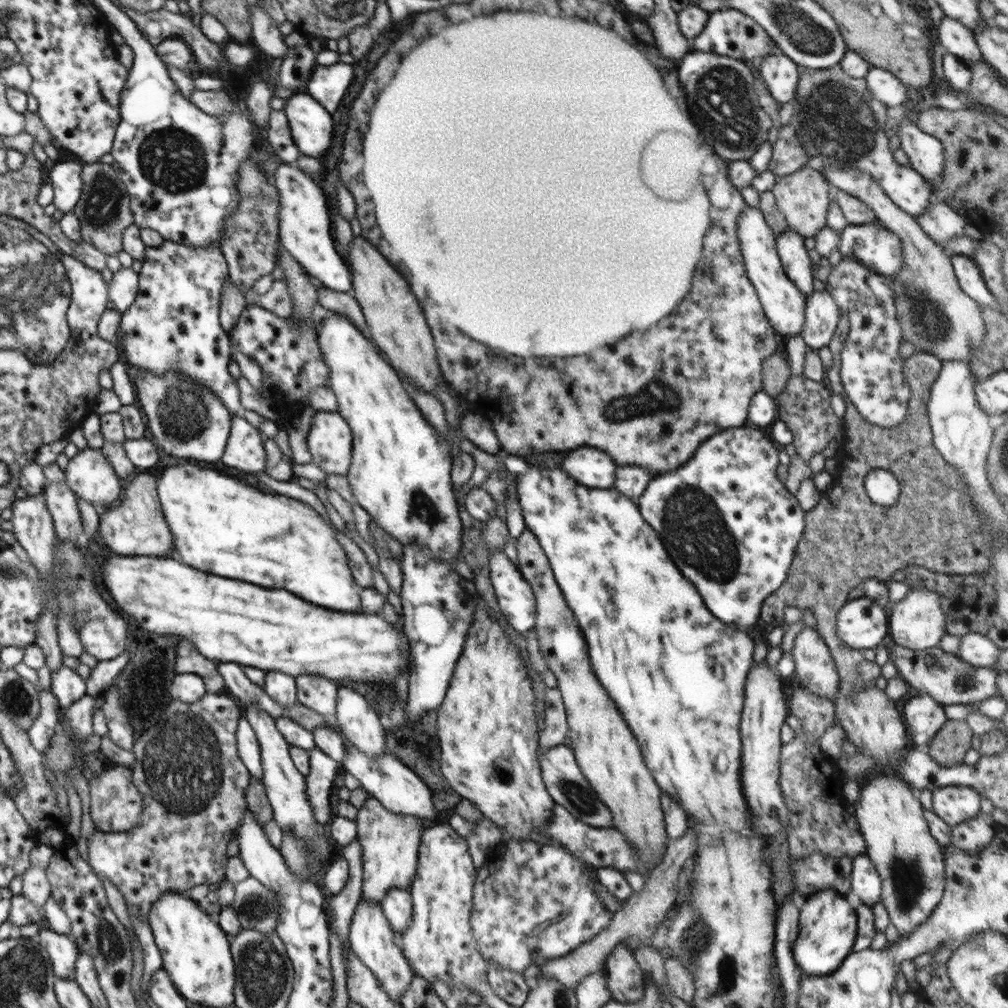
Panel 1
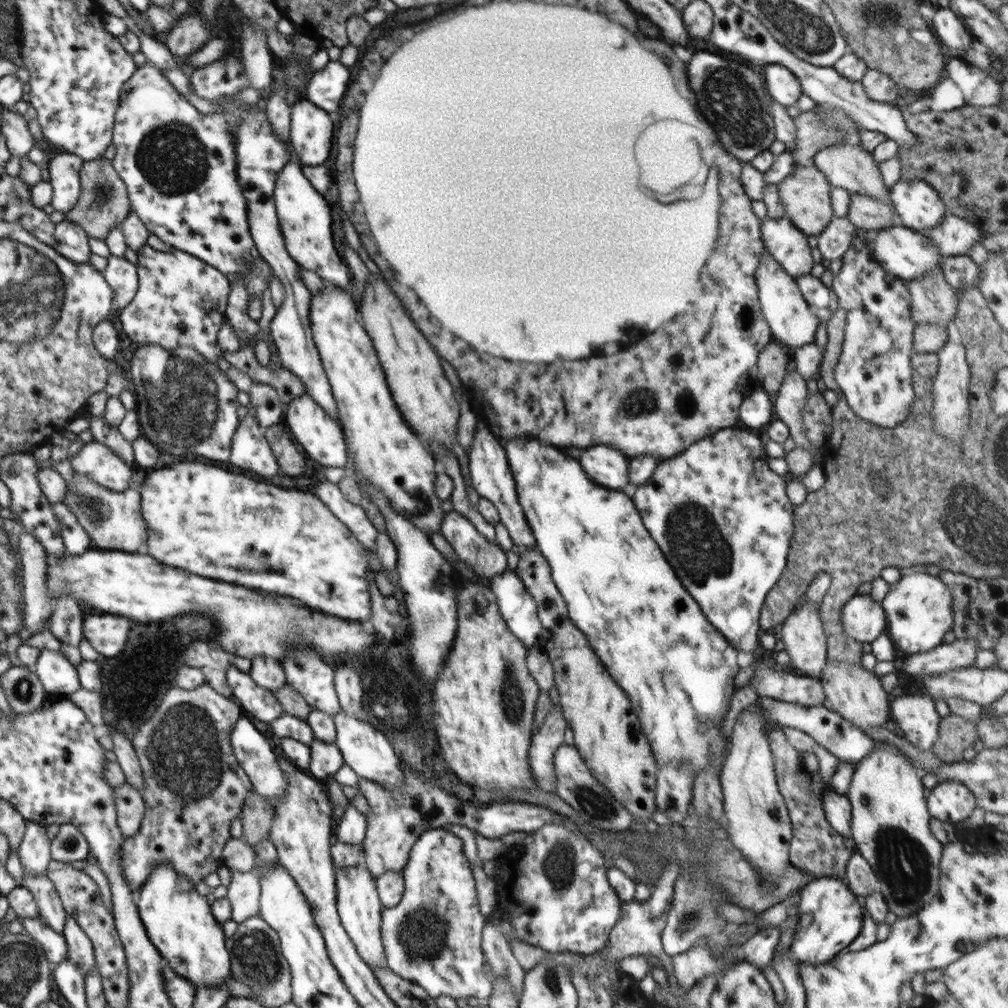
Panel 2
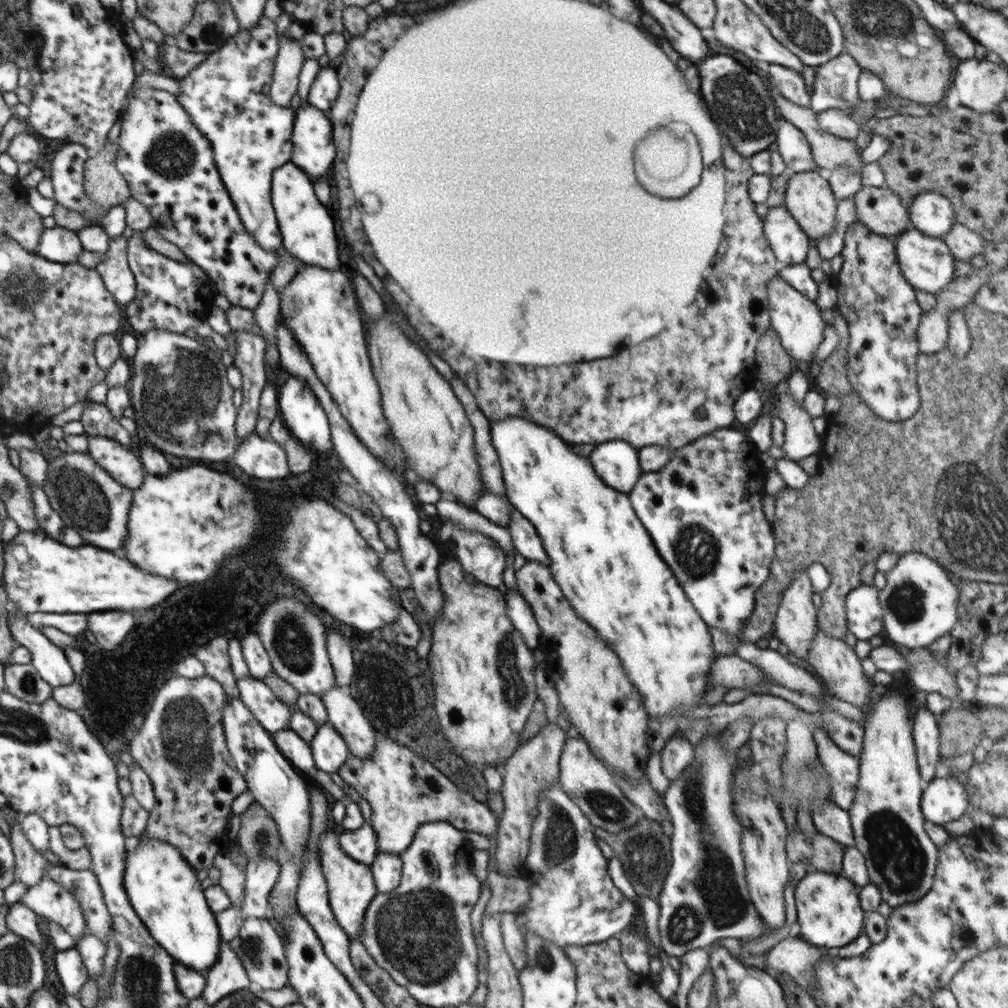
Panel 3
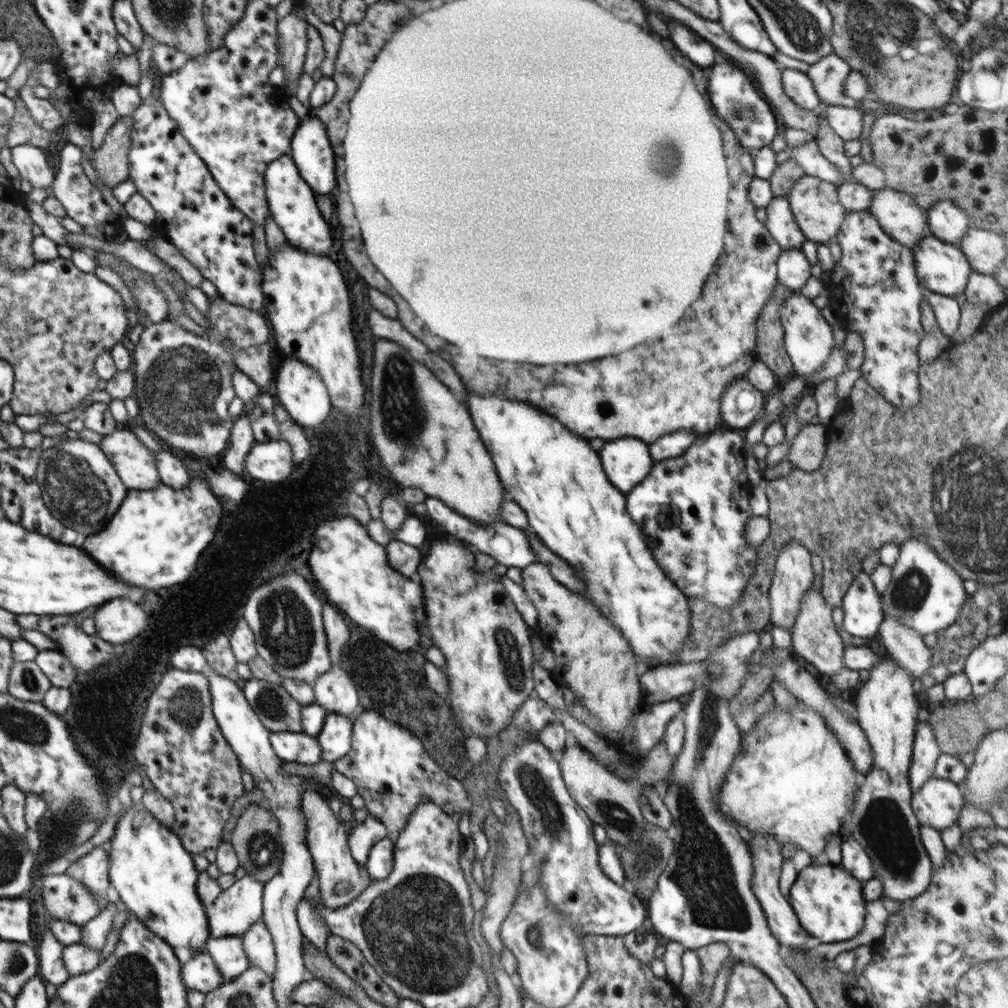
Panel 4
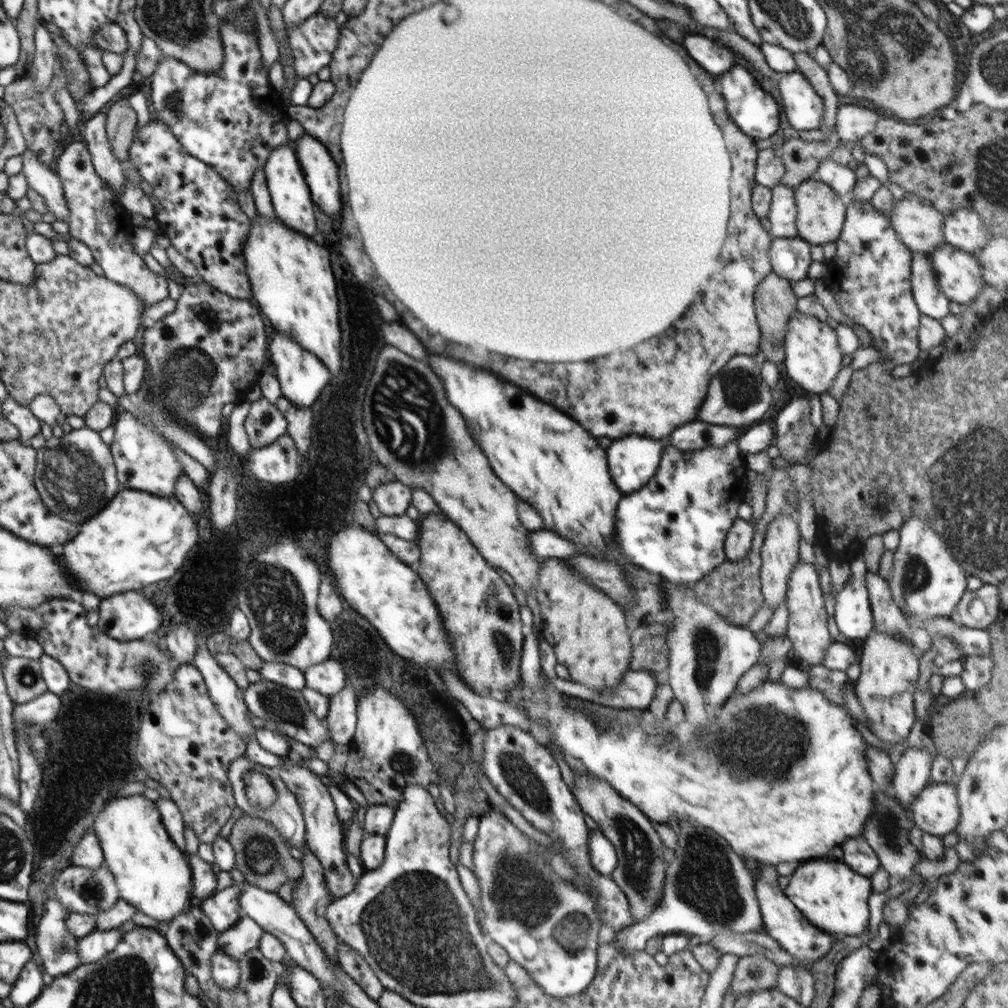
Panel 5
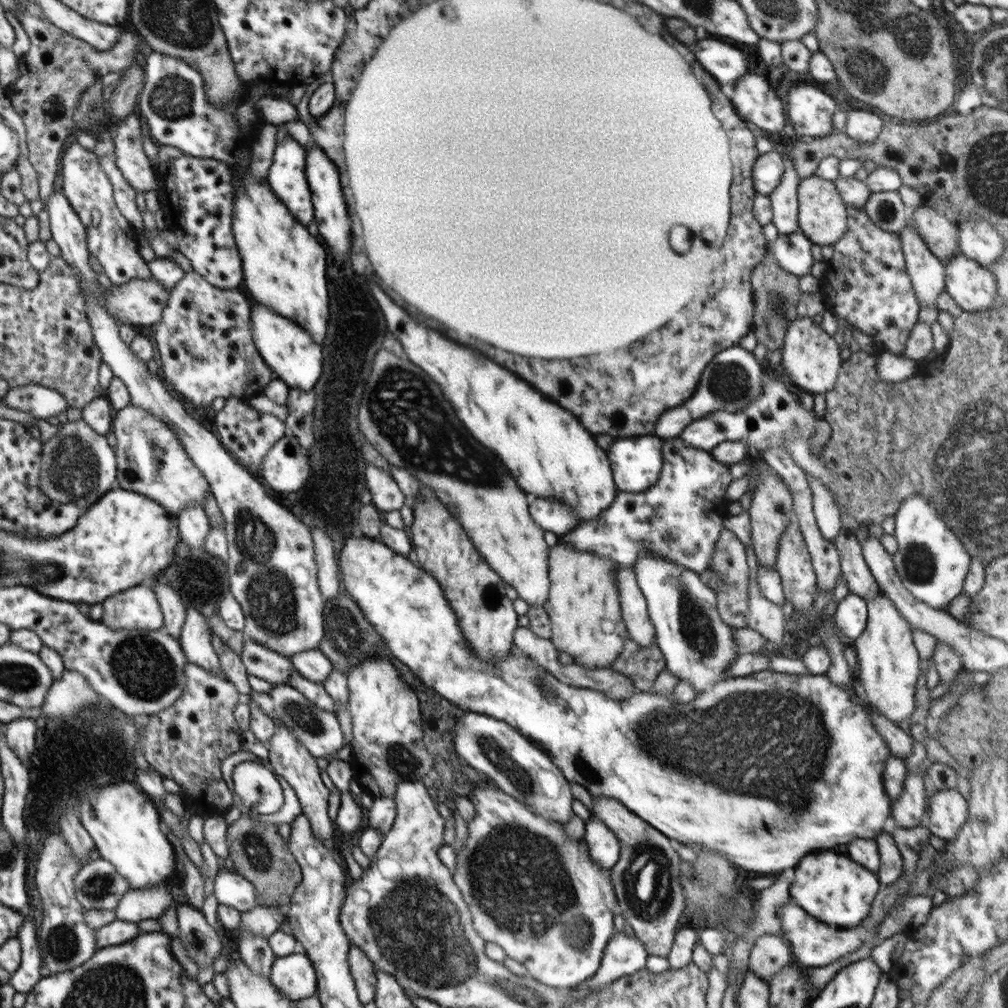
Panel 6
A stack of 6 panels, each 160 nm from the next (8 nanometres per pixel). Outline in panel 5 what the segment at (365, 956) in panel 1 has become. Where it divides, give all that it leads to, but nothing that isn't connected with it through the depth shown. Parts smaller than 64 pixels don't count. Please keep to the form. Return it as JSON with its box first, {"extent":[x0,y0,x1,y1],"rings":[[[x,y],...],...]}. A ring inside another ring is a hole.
{"extent":[279,753,357,900],"rings":[[[293,753],[280,756],[280,758],[282,760],[281,765],[279,765],[280,778],[288,790],[294,794],[300,805],[305,820],[307,846],[321,862],[329,893],[333,900],[347,896],[355,889],[357,879],[354,878],[347,865],[345,835],[342,833],[342,822],[335,811],[330,787],[324,785],[319,776],[314,775],[308,767],[304,767],[300,763],[304,759],[300,755]]]}

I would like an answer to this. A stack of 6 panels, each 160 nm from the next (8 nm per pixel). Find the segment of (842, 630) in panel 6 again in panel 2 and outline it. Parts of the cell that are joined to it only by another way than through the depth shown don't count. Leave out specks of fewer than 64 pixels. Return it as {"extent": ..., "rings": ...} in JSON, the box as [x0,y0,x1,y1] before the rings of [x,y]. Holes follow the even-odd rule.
{"extent":[842,595,887,642],"rings":[[[854,595],[843,606],[842,621],[846,635],[858,642],[874,642],[887,631],[887,614],[870,595]]]}

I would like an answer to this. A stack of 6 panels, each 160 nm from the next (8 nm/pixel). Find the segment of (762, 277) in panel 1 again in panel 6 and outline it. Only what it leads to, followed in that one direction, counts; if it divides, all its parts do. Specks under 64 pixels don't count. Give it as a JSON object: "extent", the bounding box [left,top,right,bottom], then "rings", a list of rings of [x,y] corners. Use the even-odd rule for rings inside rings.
{"extent":[781,318,846,396],"rings":[[[813,318],[794,319],[785,332],[781,364],[792,382],[813,396],[837,389],[838,376],[846,353]]]}

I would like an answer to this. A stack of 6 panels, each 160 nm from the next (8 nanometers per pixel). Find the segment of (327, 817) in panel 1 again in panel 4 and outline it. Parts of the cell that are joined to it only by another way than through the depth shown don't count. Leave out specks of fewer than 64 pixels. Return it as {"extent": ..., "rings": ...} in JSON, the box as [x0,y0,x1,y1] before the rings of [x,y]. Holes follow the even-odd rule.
{"extent":[317,712,353,763],"rings":[[[328,712],[317,739],[322,749],[321,760],[335,763],[351,749],[353,721],[344,714]]]}

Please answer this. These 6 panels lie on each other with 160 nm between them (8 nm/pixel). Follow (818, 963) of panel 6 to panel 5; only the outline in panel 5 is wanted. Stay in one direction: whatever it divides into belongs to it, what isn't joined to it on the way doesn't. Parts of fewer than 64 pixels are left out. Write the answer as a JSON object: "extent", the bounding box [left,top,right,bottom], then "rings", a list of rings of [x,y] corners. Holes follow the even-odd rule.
{"extent":[755,863,837,962],"rings":[[[761,863],[760,878],[755,882],[755,893],[763,918],[763,928],[787,953],[801,961],[814,962],[822,959],[832,948],[837,936],[814,926],[798,910],[798,907],[778,887],[778,873],[773,864]]]}

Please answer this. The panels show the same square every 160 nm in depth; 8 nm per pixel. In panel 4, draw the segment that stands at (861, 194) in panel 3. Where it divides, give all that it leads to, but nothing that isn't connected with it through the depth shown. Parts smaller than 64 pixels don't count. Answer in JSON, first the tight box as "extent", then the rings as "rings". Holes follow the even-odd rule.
{"extent":[868,186,929,249],"rings":[[[886,186],[874,192],[868,209],[890,238],[910,249],[920,239],[929,236],[926,224],[927,210],[914,202],[913,197],[909,194],[904,194],[902,191],[893,190],[890,186]]]}

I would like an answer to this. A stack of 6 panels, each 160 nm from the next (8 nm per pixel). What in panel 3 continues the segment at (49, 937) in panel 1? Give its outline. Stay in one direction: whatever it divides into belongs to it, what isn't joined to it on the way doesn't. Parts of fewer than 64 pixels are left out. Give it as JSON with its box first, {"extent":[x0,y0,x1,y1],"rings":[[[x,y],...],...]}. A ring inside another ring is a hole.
{"extent":[6,902,47,948],"rings":[[[16,902],[9,906],[6,915],[8,932],[17,934],[33,945],[44,948],[47,940],[40,933],[36,923],[37,914],[32,912],[23,902]]]}

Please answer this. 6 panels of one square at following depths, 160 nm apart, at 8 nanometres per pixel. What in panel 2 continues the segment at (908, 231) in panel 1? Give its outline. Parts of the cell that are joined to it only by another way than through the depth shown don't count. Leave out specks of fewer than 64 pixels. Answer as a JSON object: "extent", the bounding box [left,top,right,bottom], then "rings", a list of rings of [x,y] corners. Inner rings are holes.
{"extent":[813,143,959,329],"rings":[[[836,143],[826,147],[814,155],[813,163],[820,169],[831,186],[846,188],[848,192],[873,196],[876,200],[893,206],[890,191],[884,184],[884,179],[879,169],[879,164],[872,154],[865,150],[860,144]],[[941,266],[933,273],[922,275],[919,279],[907,281],[906,285],[912,300],[910,310],[915,324],[943,324],[944,322],[947,329],[948,323],[956,316],[959,300],[956,300],[955,290],[946,280]]]}

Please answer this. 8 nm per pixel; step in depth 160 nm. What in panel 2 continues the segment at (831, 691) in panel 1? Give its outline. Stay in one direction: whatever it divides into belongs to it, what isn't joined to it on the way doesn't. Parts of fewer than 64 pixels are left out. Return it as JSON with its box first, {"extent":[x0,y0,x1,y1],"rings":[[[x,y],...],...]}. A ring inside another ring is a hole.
{"extent":[780,599,827,678],"rings":[[[801,599],[802,606],[796,607],[780,628],[780,640],[784,643],[784,651],[791,658],[791,666],[806,677],[820,678],[822,669],[827,663],[827,639],[823,630],[819,611]]]}

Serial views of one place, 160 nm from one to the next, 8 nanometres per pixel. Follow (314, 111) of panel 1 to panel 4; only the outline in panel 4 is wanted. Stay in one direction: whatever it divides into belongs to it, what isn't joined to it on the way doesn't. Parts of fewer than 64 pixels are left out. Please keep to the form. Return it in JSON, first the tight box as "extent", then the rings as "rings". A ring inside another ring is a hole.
{"extent":[290,112,336,195],"rings":[[[308,112],[293,134],[290,153],[307,185],[325,195],[336,188],[335,158],[328,139],[325,124]]]}

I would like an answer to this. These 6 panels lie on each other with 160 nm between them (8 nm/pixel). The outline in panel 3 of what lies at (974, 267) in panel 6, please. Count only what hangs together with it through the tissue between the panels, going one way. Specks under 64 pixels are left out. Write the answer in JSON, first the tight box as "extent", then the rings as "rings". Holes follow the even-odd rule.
{"extent":[895,228,956,296],"rings":[[[910,228],[900,233],[895,247],[899,267],[904,278],[917,290],[935,296],[956,277],[954,274],[956,258],[942,238],[931,237],[919,230]]]}

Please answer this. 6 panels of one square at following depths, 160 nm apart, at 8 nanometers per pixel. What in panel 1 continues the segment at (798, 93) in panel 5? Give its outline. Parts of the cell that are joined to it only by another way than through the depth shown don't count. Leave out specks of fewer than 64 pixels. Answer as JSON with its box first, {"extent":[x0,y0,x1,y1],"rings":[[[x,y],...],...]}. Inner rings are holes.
{"extent":[759,54,798,104],"rings":[[[783,54],[766,56],[759,61],[762,81],[768,91],[779,103],[783,104],[795,97],[798,88],[798,65]]]}

